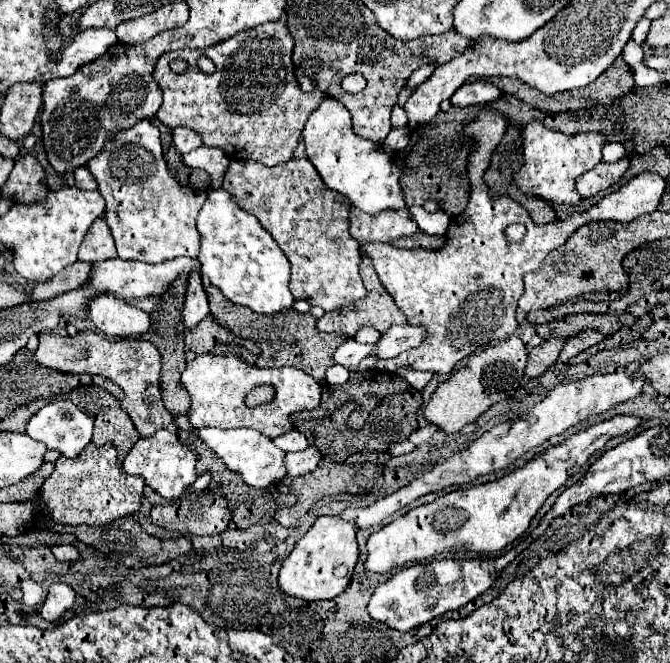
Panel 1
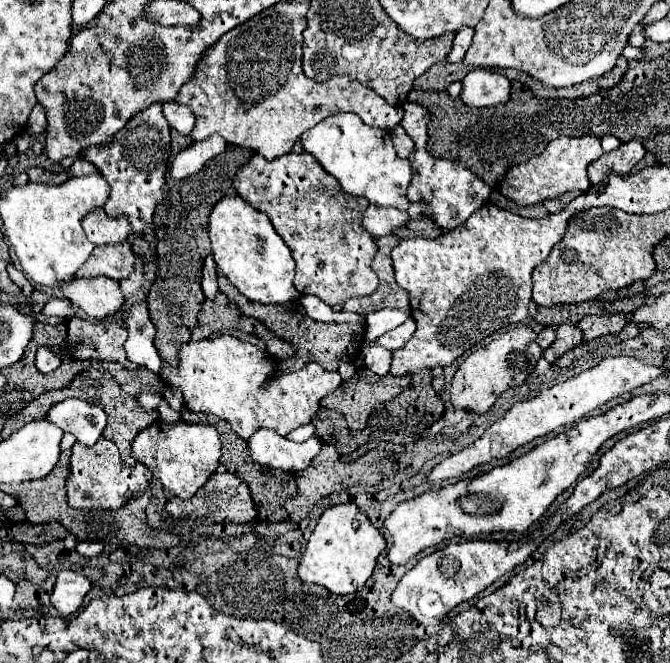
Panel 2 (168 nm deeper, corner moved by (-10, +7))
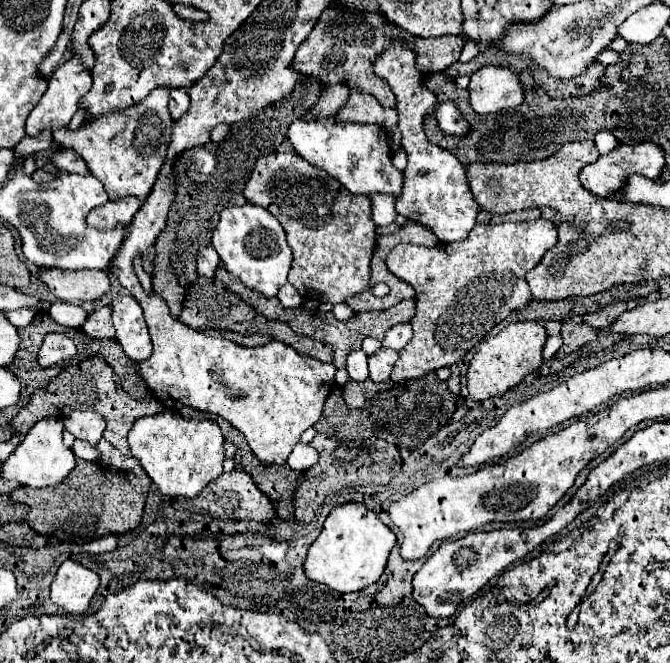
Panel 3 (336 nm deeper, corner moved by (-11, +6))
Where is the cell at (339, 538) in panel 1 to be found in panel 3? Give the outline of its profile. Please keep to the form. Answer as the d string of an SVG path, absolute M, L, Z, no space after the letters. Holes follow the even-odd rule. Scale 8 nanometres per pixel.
M347 502L335 506L317 540L311 544L305 558L305 574L307 578L327 584L333 590L339 590L339 582L343 582L343 594L357 592L377 582L385 570L387 556L395 546L395 534L377 518L373 510L367 510L359 502Z

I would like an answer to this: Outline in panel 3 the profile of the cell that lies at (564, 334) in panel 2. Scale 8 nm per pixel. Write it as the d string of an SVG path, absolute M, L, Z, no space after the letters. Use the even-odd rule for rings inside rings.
M567 320L567 322L561 324L561 336L563 336L563 346L561 346L561 350L557 352L559 358L563 358L565 354L575 352L575 350L579 350L581 346L585 346L587 342L595 340L595 338L597 338L597 330L589 328L587 324L575 324L575 322Z

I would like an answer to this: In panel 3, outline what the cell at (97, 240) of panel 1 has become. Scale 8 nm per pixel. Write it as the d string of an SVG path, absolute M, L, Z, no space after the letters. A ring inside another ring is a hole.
M121 198L117 202L107 202L103 206L97 206L87 214L87 226L113 230L115 226L131 226L131 220L135 212L141 208L141 202L137 198Z

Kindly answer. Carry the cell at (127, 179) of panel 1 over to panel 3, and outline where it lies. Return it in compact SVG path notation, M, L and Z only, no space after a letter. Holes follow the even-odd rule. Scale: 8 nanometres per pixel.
M155 88L143 102L125 112L107 114L73 132L67 128L55 130L53 138L59 146L77 152L87 162L89 172L103 182L111 202L125 196L135 196L139 202L145 202L167 160L167 146L171 142L173 120L167 110L167 98L167 88Z

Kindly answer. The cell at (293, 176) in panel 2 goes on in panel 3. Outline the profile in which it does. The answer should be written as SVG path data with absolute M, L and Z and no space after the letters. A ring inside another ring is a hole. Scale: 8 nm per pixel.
M273 152L261 156L253 168L249 182L245 184L245 198L255 206L263 206L269 210L287 234L287 244L293 250L293 266L289 272L289 284L307 298L319 302L345 302L345 298L355 296L363 290L369 290L371 280L371 256L377 240L377 226L371 222L371 200L365 196L355 196L347 192L343 186L333 184L335 178L327 176L323 170L311 166L299 154L291 152Z

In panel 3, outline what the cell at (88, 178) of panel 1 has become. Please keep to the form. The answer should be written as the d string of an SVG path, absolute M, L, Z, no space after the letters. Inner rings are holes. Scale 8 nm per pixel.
M61 150L53 154L53 162L59 170L63 172L75 172L75 174L89 174L89 168L85 164L83 158L79 158L75 152L71 150Z

